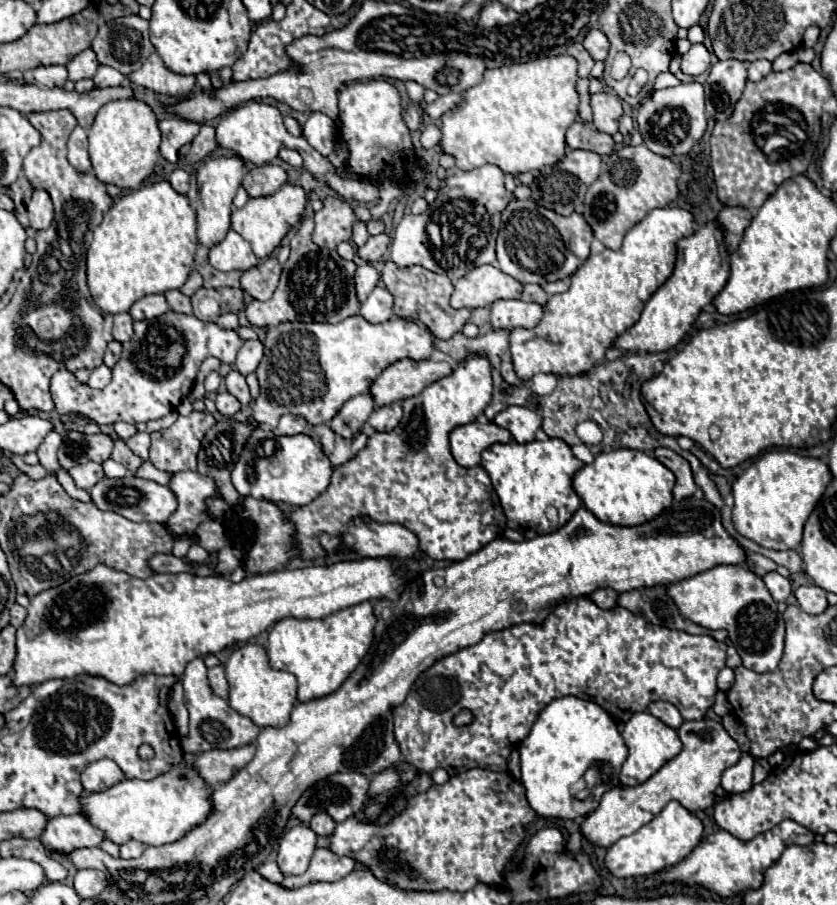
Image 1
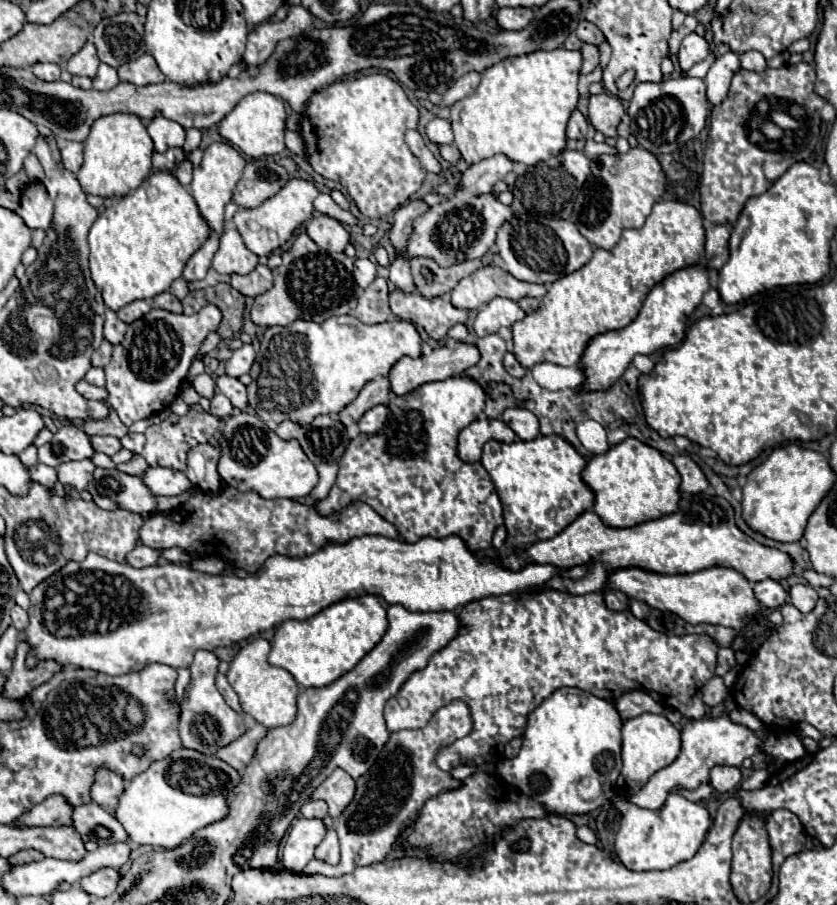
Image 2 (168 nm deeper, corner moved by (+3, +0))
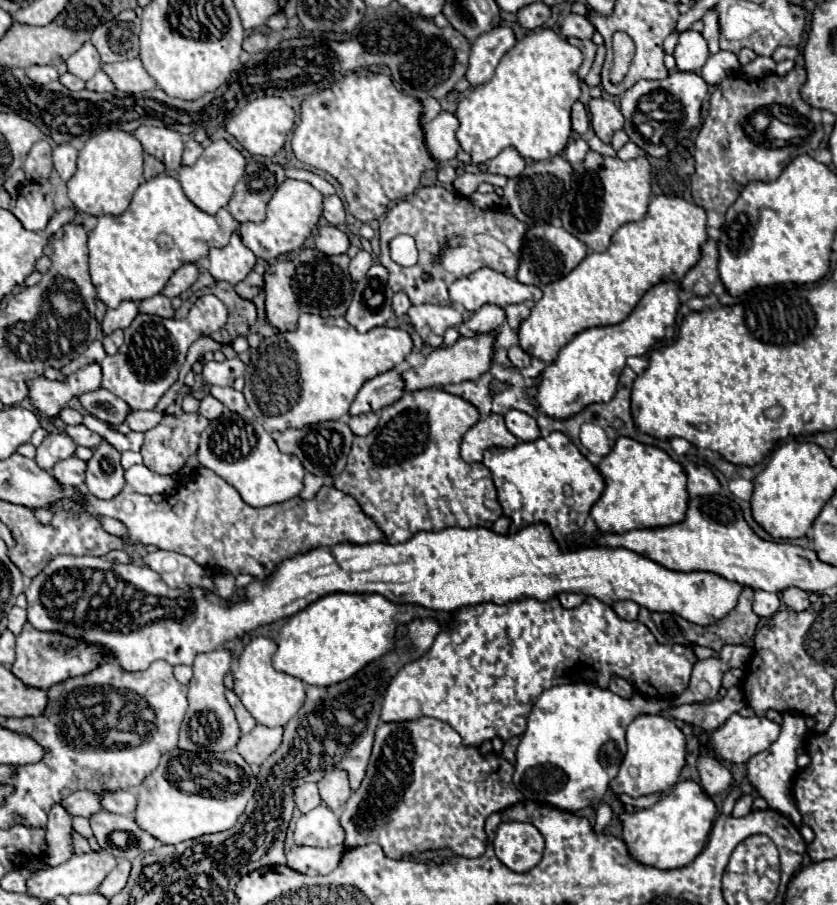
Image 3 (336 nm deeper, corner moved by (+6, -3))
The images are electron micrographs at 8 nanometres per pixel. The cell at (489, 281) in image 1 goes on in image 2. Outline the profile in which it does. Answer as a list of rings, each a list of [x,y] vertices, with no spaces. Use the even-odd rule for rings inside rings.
[[[483,266],[475,270],[471,276],[459,280],[459,284],[451,292],[451,304],[455,308],[475,310],[481,304],[491,302],[495,296],[519,300],[523,296],[541,298],[543,294],[543,286],[519,282],[501,266]]]

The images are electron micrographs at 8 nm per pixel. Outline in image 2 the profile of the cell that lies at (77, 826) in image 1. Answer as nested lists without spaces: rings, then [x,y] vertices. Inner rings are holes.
[[[91,802],[85,806],[77,806],[73,810],[73,822],[71,826],[75,828],[75,832],[83,838],[83,842],[97,842],[97,844],[115,844],[115,842],[129,842],[127,832],[123,830],[123,826],[119,826],[119,822],[113,818],[113,814],[105,808],[101,808],[99,804]],[[95,826],[105,826],[107,830],[111,830],[111,838],[107,840],[99,840],[95,836]]]

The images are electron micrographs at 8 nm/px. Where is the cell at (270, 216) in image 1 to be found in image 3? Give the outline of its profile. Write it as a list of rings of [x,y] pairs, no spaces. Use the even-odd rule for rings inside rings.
[[[286,179],[278,191],[272,195],[266,211],[266,221],[262,223],[242,223],[240,225],[240,237],[244,245],[260,259],[272,261],[280,255],[288,255],[292,251],[302,249],[304,241],[312,235],[312,231],[318,225],[318,219],[322,215],[322,193],[316,191],[306,181]]]

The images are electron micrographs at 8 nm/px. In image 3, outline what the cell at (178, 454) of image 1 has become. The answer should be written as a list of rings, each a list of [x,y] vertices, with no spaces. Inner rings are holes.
[[[180,413],[180,415],[164,415],[162,421],[146,431],[146,439],[144,439],[144,445],[142,445],[142,457],[144,457],[144,465],[148,469],[152,469],[154,473],[160,473],[160,475],[172,475],[172,473],[178,473],[184,465],[186,465],[186,459],[190,455],[196,453],[196,445],[198,445],[198,439],[200,439],[200,433],[208,427],[208,419],[198,415],[198,413]]]

